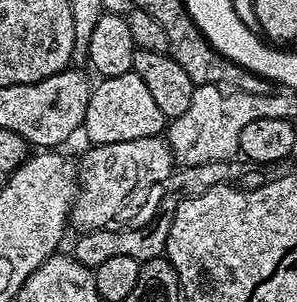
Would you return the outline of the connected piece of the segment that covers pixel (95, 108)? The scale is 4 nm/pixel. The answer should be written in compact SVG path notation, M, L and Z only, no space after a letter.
M132 72L104 78L92 89L89 108L85 112L81 130L82 133L87 133L88 143L100 146L101 144L121 144L121 140L160 137L168 122L161 108L157 108L141 76Z

